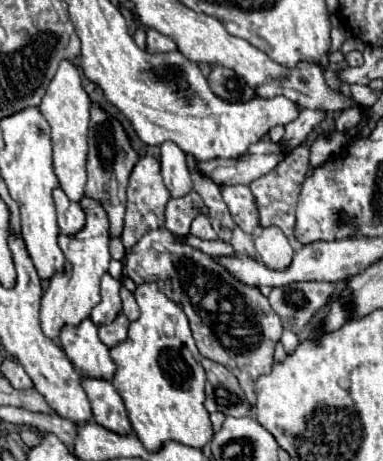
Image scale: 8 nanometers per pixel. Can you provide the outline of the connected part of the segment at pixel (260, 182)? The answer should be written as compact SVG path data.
M299 145L297 147L297 163L279 163L271 173L267 173L251 183L251 191L253 191L257 207L259 207L261 227L273 225L273 227L279 227L287 237L293 237L297 197L299 197L303 177L307 175L307 169L309 169L309 147Z

